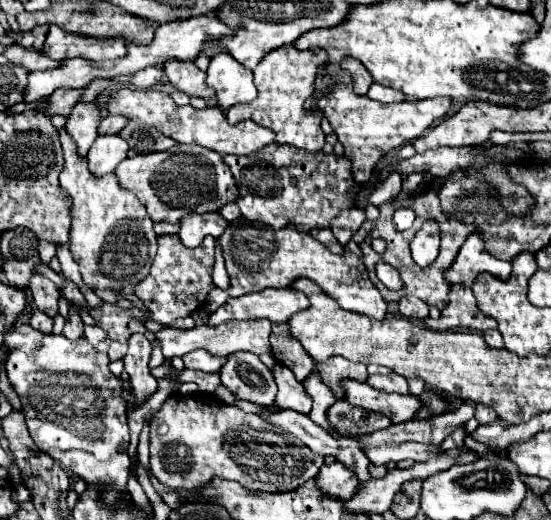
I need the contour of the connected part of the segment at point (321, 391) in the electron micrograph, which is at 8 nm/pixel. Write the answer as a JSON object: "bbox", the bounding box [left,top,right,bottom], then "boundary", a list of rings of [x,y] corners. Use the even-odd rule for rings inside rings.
{"bbox":[303,373,336,433],"boundary":[[[311,373],[311,375],[303,381],[303,387],[305,387],[305,393],[307,393],[307,395],[311,397],[311,401],[313,401],[313,409],[311,409],[309,417],[311,417],[317,425],[321,425],[321,427],[325,427],[327,431],[333,433],[333,429],[331,429],[329,423],[325,421],[325,409],[327,409],[329,405],[333,405],[336,401],[335,396],[321,381],[321,377],[319,377],[317,373]]]}

